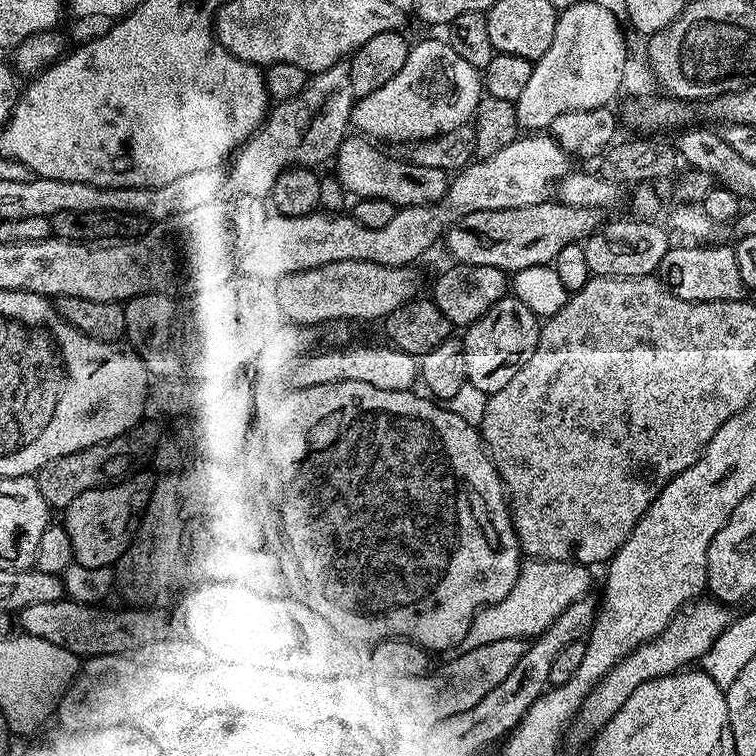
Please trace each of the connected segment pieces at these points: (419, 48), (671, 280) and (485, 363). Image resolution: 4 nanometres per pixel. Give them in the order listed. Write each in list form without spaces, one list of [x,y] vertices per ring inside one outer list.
[[[420,40],[411,45],[406,58],[406,66],[386,82],[386,86],[374,90],[374,94],[359,97],[354,109],[355,115],[372,116],[372,124],[380,132],[420,132],[416,134],[439,134],[449,132],[469,123],[475,117],[482,99],[481,69],[470,66],[466,58],[455,52],[451,44],[440,40]]]
[[[684,242],[681,248],[669,247],[666,258],[662,258],[658,269],[659,279],[664,281],[675,296],[690,302],[722,302],[723,300],[742,300],[746,287],[742,270],[738,268],[735,247],[717,242],[701,246],[696,242]]]
[[[516,295],[500,299],[478,322],[467,325],[462,339],[467,352],[468,383],[485,394],[502,390],[534,354],[540,341],[541,317],[535,316]]]

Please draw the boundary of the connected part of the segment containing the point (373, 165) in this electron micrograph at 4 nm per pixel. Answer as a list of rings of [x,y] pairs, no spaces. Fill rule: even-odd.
[[[355,134],[344,139],[334,157],[335,164],[335,173],[342,179],[345,190],[356,198],[386,198],[398,206],[409,208],[415,204],[436,204],[448,194],[449,173],[434,166],[412,164],[407,158],[395,160]]]

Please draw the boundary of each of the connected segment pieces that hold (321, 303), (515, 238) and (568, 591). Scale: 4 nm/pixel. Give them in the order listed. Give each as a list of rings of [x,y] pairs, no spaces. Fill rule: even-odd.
[[[370,260],[330,262],[314,270],[302,270],[282,281],[282,295],[293,321],[320,326],[323,320],[380,320],[391,317],[417,295],[413,269],[399,264],[379,264]]]
[[[555,199],[534,206],[518,206],[510,210],[482,210],[466,214],[446,233],[448,252],[453,261],[474,266],[498,266],[515,274],[530,266],[551,265],[562,249],[583,241],[602,223],[601,213],[594,208],[579,208]]]
[[[532,558],[521,567],[514,590],[506,598],[488,605],[472,623],[472,631],[464,637],[465,649],[486,646],[502,638],[536,638],[554,623],[574,602],[585,599],[592,588],[593,569],[575,560]]]

